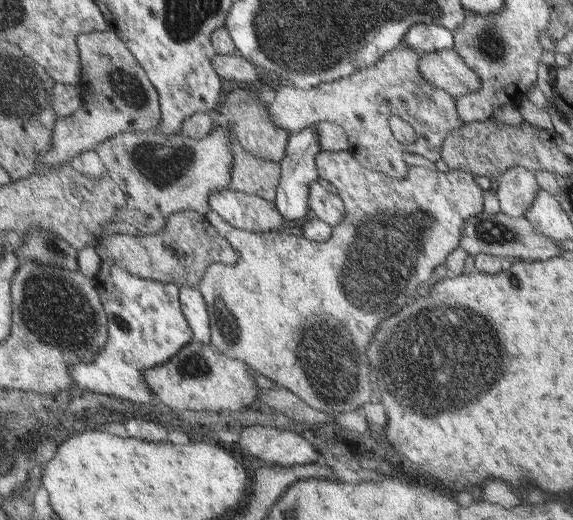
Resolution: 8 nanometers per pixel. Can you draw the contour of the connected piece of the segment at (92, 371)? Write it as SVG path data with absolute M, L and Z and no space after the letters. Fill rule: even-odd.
M104 263L102 268L97 279L110 320L110 339L92 363L79 363L72 367L72 377L80 390L87 389L135 403L155 403L145 372L168 363L195 340L182 307L181 288L173 283L137 276L119 263Z

